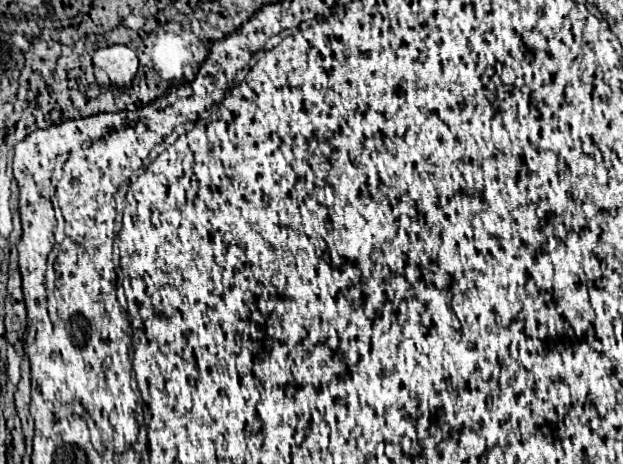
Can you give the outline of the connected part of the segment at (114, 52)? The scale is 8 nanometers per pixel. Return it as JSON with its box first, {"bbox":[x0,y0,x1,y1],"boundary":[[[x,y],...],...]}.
{"bbox":[92,45,138,87],"boundary":[[[110,45],[96,49],[92,55],[94,67],[106,71],[110,85],[130,87],[138,73],[138,57],[126,45]]]}

